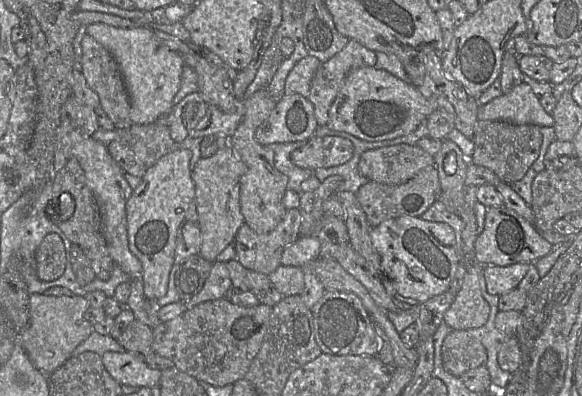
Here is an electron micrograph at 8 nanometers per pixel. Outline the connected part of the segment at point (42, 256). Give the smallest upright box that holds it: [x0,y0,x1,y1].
[35,233,66,282]

